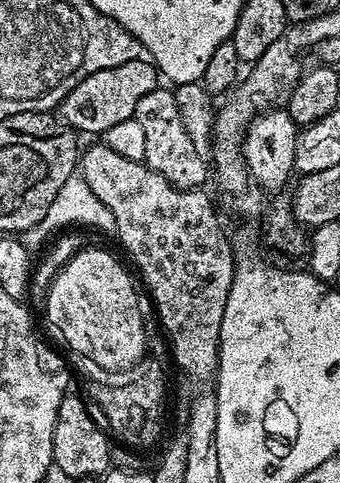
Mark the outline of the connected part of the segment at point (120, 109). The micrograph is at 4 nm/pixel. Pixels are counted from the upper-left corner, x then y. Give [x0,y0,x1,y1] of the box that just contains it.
[56,57,160,137]

